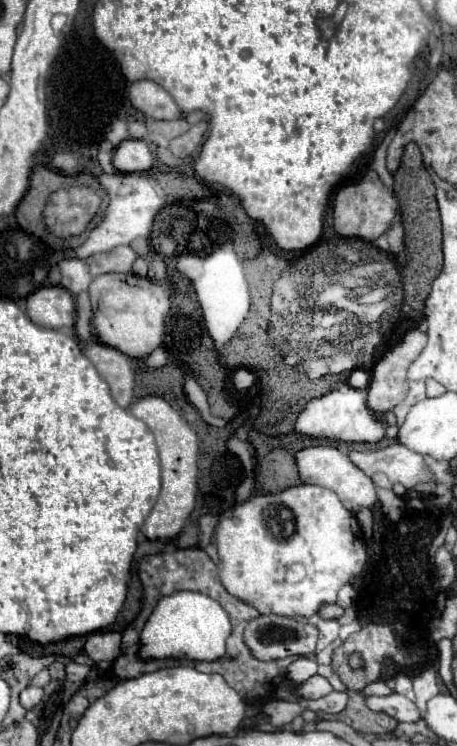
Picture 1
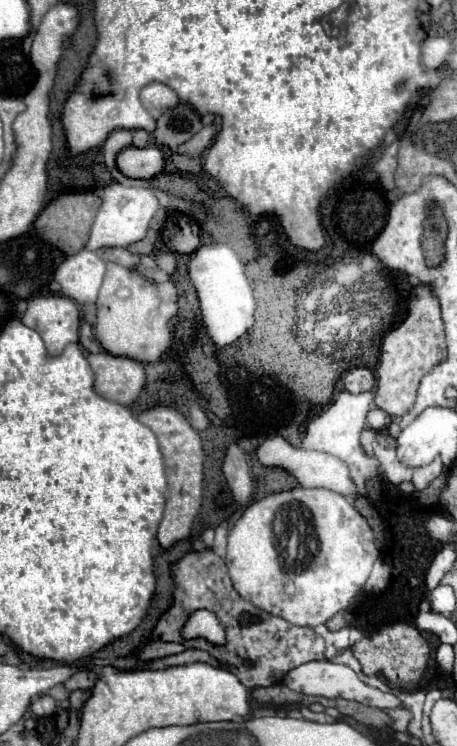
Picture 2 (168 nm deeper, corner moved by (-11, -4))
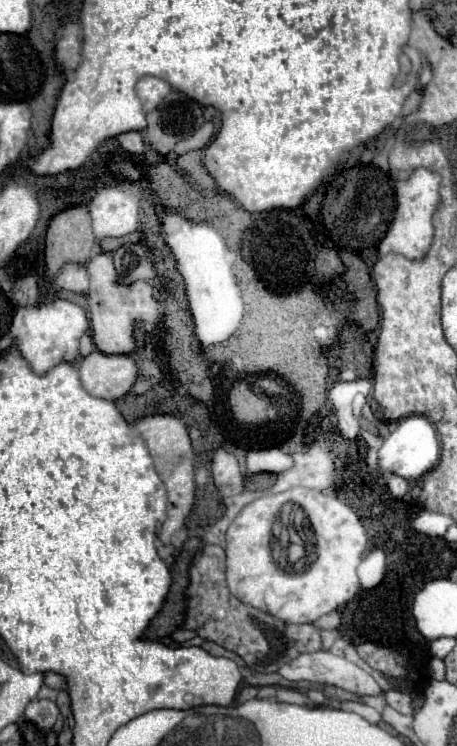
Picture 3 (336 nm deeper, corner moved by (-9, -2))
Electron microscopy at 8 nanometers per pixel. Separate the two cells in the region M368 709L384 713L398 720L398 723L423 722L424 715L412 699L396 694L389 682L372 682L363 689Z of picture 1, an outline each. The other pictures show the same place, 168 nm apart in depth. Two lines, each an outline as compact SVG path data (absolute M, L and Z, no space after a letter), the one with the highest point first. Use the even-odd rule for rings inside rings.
M377 681L372 682L372 684L369 684L366 688L363 689L364 696L389 696L390 694L394 694L395 690L389 682L385 681Z
M390 694L389 696L366 697L368 709L376 713L384 713L398 720L398 723L423 722L424 715L412 699L401 694Z

